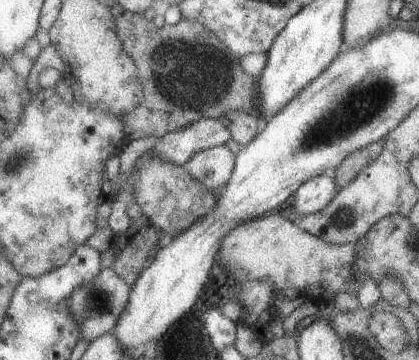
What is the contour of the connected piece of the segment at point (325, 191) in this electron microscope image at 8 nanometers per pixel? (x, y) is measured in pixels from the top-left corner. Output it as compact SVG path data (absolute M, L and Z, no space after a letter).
M330 173L313 176L296 189L292 201L292 209L300 216L314 214L324 208L334 195L338 187Z

